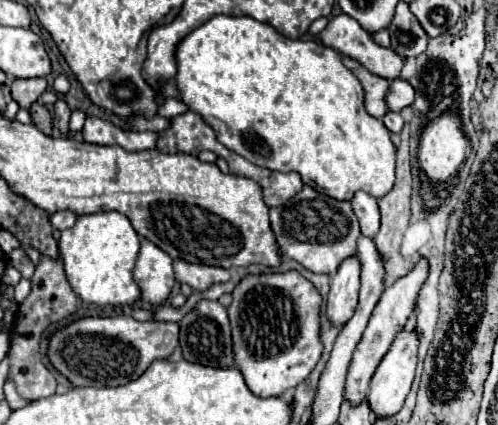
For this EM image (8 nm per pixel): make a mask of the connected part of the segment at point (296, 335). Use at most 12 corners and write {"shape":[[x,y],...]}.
{"shape":[[294,270],[246,276],[236,368],[276,398],[322,356],[322,296]]}

